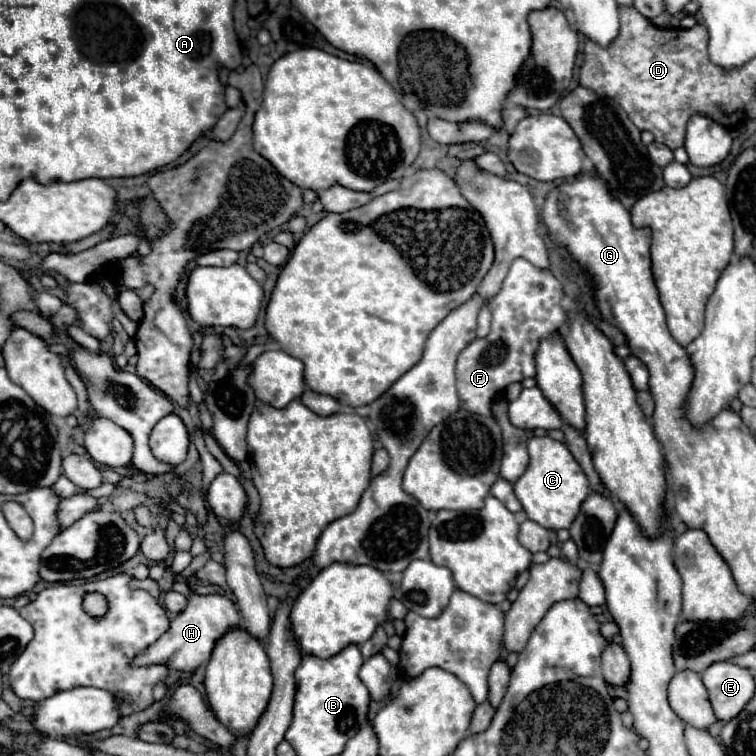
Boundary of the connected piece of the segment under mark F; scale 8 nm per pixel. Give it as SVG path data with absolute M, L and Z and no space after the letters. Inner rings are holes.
M518 258L510 266L502 290L492 298L492 302L488 302L492 312L490 334L470 342L458 356L456 388L462 410L492 418L492 404L506 386L534 378L534 354L540 342L544 338L552 338L566 322L566 312L562 310L560 300L562 286L550 270L536 270L536 266L524 258Z

